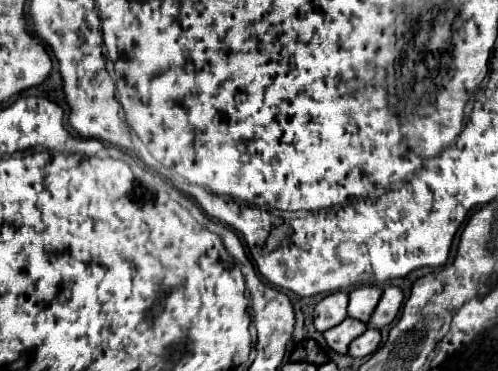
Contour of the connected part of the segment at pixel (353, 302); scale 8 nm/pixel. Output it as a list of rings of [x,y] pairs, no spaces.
[[[360,286],[350,292],[350,302],[348,302],[348,316],[362,320],[368,324],[372,312],[378,306],[382,290],[378,286]]]

